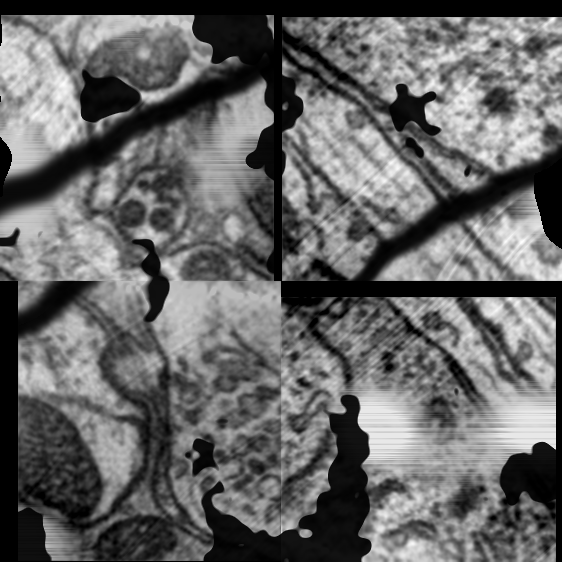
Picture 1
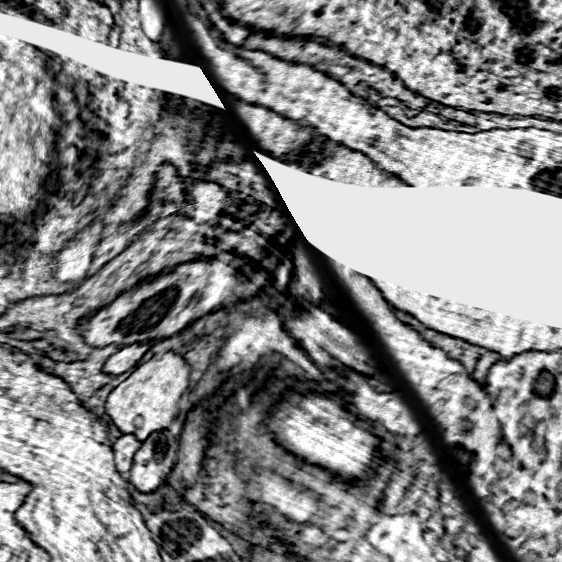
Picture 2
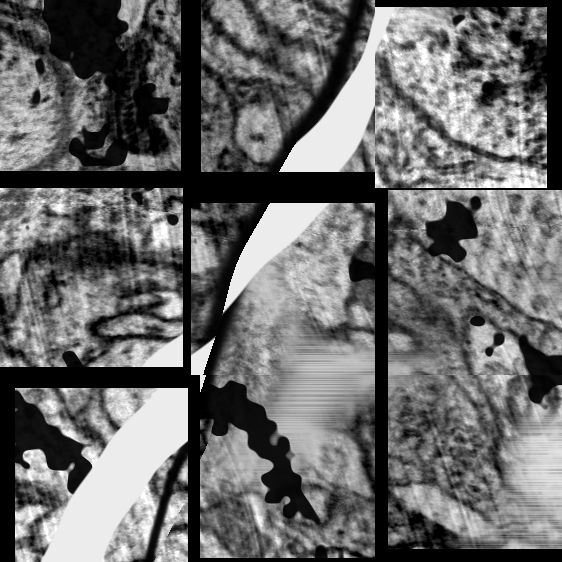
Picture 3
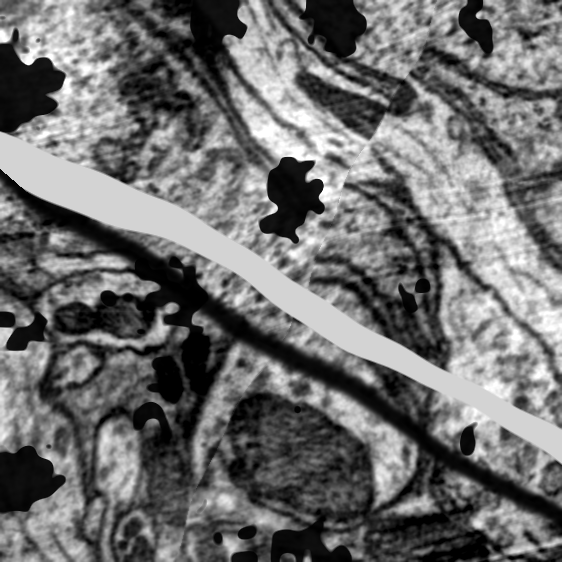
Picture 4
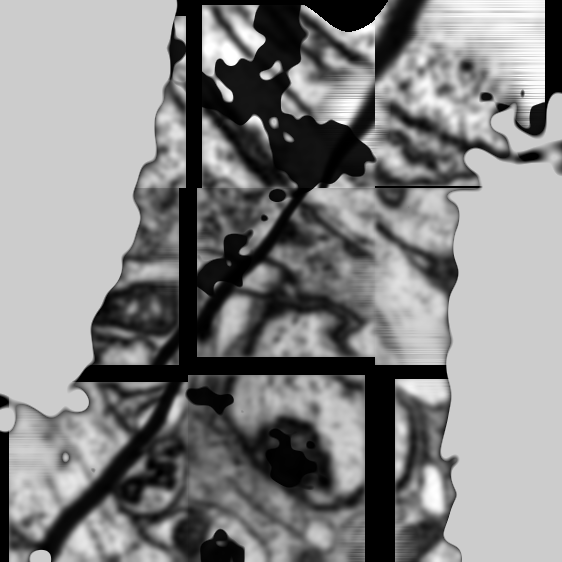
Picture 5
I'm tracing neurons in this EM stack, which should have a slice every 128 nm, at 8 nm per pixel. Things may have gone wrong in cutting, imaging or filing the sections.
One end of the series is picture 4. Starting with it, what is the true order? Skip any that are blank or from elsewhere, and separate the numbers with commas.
4, 1, 5, 2, 3

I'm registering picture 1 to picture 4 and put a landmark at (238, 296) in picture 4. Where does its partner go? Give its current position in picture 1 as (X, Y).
(545, 561)

